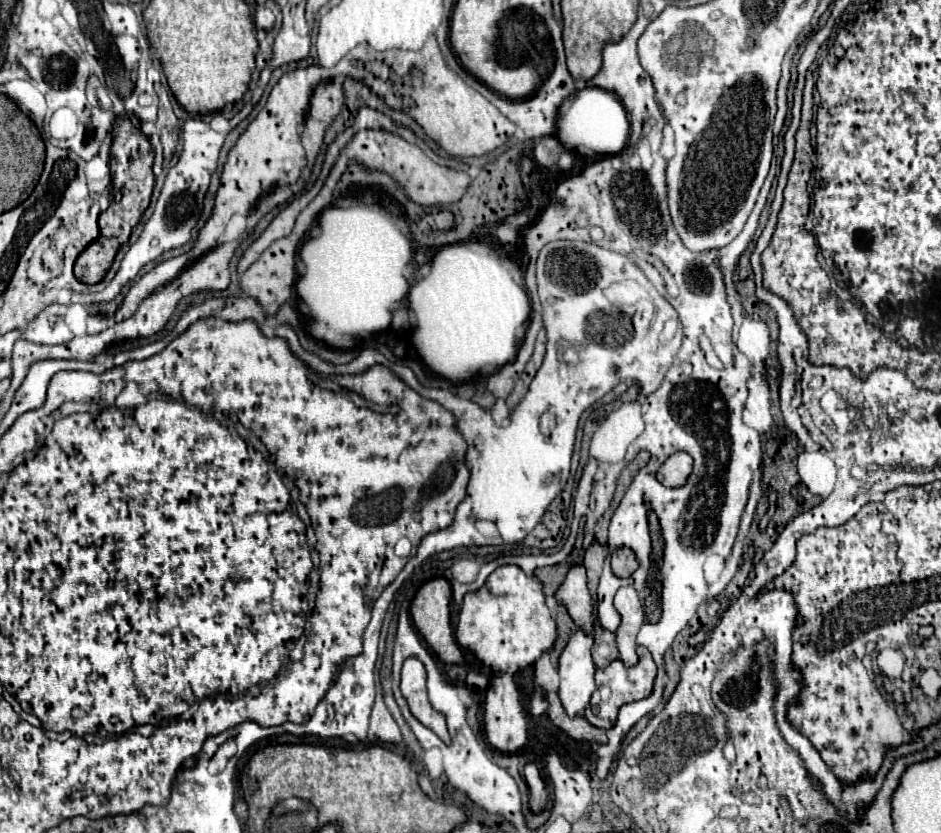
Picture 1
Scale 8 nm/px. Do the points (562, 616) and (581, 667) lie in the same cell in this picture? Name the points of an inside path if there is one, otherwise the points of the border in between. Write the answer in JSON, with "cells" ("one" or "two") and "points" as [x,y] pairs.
{"cells":"two","points":[[557,666],[560,655],[562,654],[562,651],[564,650],[566,643],[568,643],[570,637],[576,631],[578,631],[579,628]]}

